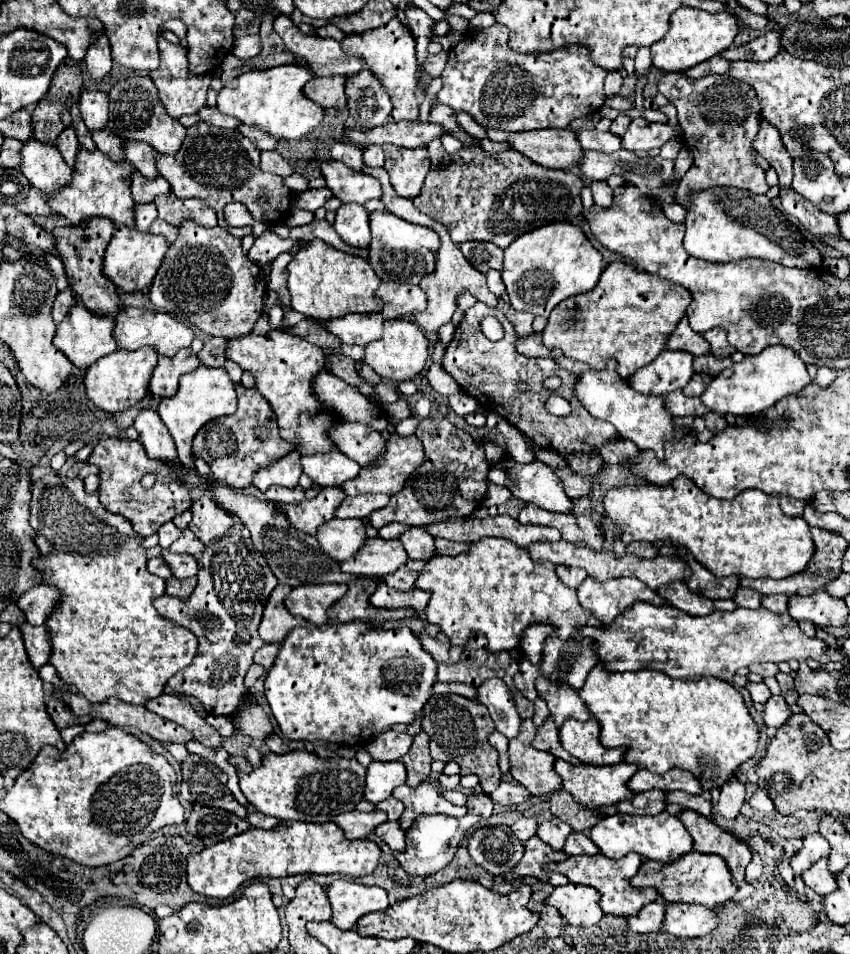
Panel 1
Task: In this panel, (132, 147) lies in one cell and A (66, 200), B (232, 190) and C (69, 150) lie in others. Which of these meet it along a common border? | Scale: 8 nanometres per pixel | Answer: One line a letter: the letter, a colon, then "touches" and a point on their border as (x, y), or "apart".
A: touches (131, 164)
B: touches (156, 165)
C: apart

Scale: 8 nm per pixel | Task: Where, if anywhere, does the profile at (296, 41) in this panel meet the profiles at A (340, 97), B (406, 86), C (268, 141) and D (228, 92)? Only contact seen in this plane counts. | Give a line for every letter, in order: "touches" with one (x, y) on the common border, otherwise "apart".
A: touches (330, 75)
B: touches (353, 55)
C: apart
D: touches (310, 70)

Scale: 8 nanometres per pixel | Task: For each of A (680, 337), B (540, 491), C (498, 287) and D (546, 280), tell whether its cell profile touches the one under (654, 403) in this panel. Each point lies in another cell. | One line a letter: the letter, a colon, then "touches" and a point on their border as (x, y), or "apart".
A: apart
B: apart
C: apart
D: apart

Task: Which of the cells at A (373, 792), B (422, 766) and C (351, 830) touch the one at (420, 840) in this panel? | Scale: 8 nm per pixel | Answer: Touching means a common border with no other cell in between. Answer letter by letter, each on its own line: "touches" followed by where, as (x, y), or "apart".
A: apart
B: apart
C: apart

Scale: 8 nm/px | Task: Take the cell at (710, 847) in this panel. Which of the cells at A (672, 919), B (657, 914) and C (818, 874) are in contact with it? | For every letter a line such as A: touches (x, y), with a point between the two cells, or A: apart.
A: apart
B: apart
C: apart

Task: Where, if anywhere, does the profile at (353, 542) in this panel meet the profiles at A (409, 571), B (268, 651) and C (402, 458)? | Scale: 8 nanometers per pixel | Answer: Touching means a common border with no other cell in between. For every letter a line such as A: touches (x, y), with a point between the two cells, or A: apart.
A: apart
B: apart
C: apart

